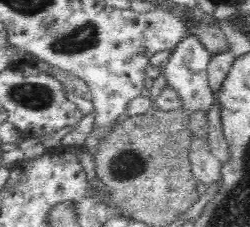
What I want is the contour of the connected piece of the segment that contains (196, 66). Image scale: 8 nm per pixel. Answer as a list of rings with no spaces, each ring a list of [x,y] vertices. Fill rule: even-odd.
[[[189,24],[188,34],[173,49],[173,53],[166,62],[163,75],[169,86],[173,86],[181,94],[185,112],[191,114],[203,110],[208,113],[214,100],[214,95],[208,84],[208,65],[213,54],[199,41],[199,36],[191,29],[192,26]]]

